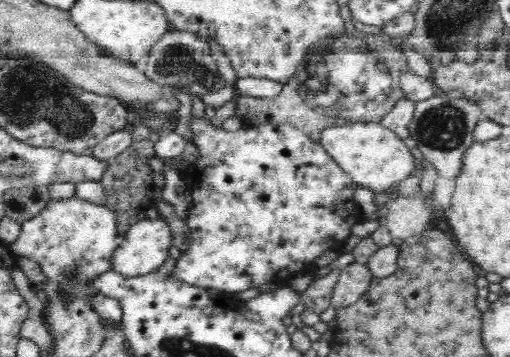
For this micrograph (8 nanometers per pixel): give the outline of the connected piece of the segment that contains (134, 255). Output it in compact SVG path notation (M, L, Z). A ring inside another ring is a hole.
M145 217L138 220L125 232L119 246L116 247L114 256L111 258L111 270L119 272L122 276L144 276L154 272L169 256L173 233L168 226L168 220L164 220L163 217L156 219Z

